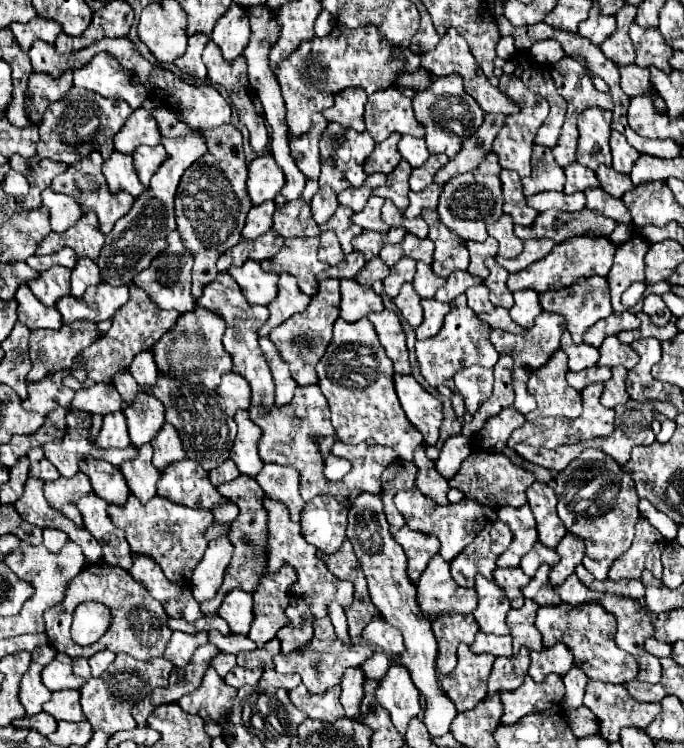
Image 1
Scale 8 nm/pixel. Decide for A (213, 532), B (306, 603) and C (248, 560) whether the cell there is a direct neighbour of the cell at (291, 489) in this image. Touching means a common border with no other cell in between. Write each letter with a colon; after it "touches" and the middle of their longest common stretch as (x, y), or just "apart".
A: apart
B: touches (286, 506)
C: touches (260, 486)

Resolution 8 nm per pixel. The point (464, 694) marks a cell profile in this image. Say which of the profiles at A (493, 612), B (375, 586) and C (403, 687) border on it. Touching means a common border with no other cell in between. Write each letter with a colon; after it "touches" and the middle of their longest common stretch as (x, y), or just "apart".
A: apart
B: touches (448, 698)
C: apart

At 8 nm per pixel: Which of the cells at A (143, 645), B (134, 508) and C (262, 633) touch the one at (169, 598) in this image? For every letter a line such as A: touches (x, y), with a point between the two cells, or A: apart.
A: touches (149, 594)
B: touches (161, 569)
C: apart

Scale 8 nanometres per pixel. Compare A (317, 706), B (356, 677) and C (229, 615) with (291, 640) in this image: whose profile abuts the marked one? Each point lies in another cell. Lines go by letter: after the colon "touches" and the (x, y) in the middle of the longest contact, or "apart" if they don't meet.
A: apart
B: apart
C: apart

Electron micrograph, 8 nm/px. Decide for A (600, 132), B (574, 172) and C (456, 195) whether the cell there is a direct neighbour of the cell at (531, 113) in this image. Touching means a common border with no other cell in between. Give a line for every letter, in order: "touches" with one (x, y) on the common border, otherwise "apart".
A: apart
B: apart
C: touches (498, 159)

